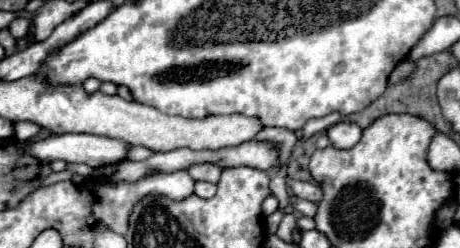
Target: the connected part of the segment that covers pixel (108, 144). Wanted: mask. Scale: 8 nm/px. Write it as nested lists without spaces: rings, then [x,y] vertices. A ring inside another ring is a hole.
[[[61,134],[49,136],[47,140],[35,142],[25,148],[29,154],[41,160],[65,160],[69,164],[87,164],[101,168],[127,160],[129,144],[115,138],[93,136],[93,134]]]

